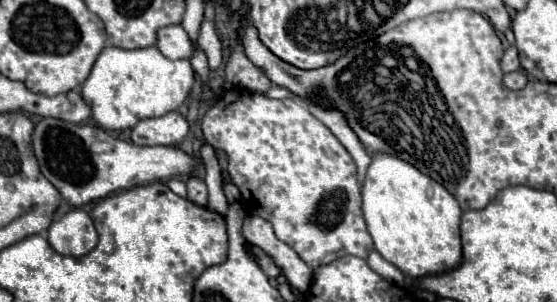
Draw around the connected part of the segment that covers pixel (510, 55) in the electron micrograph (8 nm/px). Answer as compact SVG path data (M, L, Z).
M512 45L510 49L506 49L504 57L502 57L502 71L510 73L510 71L520 71L520 61L518 61L518 49Z

